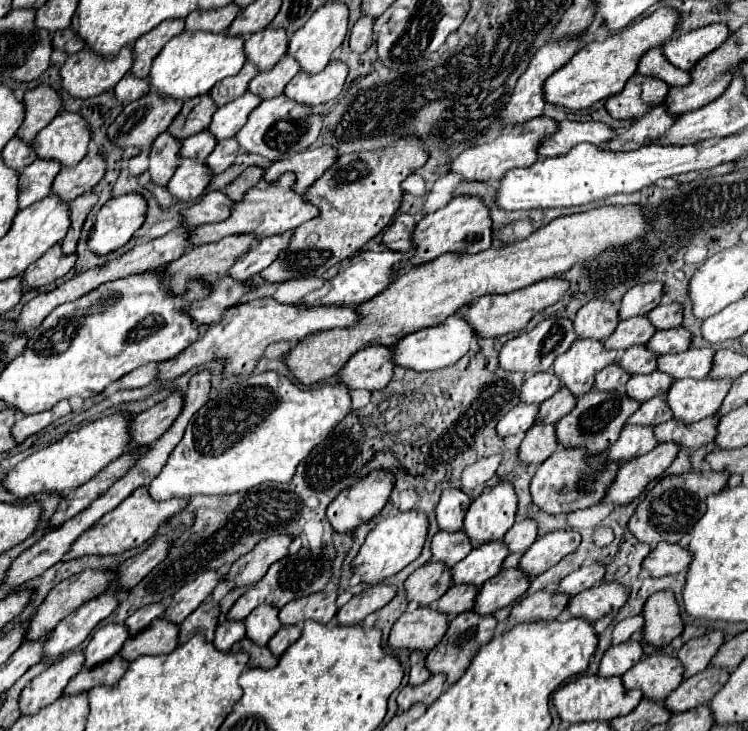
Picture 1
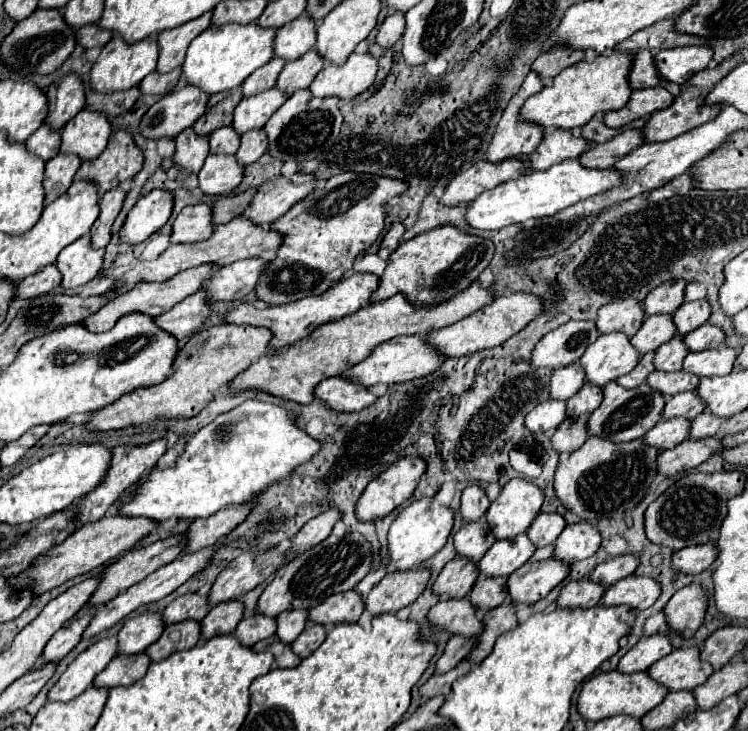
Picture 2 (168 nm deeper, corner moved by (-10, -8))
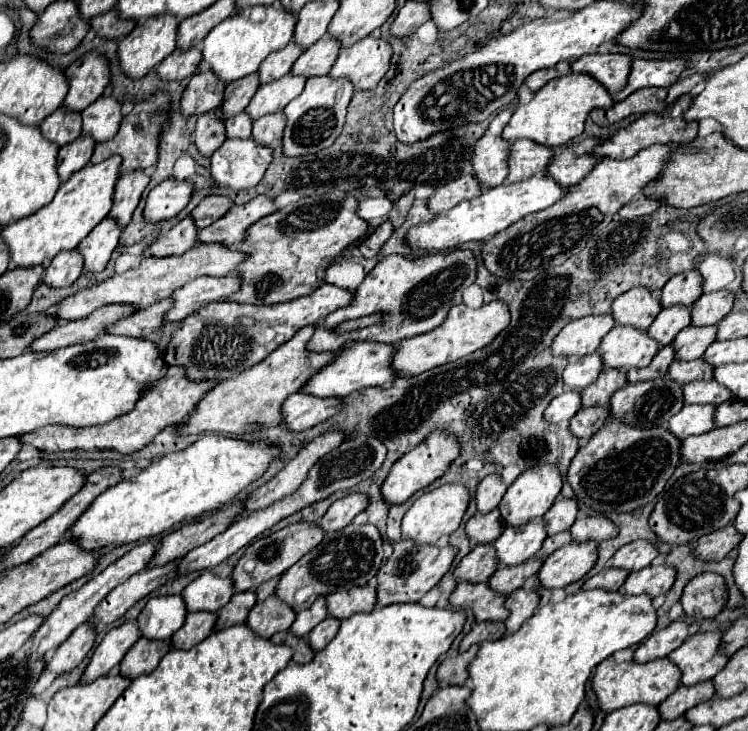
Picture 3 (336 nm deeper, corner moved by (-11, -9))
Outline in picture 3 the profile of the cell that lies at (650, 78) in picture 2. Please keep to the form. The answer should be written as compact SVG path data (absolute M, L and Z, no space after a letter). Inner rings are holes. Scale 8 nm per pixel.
M607 53L595 57L581 57L571 67L575 73L591 73L601 81L613 95L623 91L631 73L631 55L625 53Z

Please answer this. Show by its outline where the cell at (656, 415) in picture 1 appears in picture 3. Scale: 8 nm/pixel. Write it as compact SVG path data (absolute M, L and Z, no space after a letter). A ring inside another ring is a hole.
M693 381L683 387L685 405L721 405L729 397L731 393L727 393L727 389L723 389L717 381Z

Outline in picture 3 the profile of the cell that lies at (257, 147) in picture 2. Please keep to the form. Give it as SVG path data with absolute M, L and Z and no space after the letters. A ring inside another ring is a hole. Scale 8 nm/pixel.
M273 113L267 117L261 117L253 123L253 141L257 145L269 147L271 143L279 141L279 135L283 133L283 113Z

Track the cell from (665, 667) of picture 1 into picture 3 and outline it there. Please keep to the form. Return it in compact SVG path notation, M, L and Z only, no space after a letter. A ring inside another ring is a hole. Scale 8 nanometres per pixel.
M713 631L711 633L697 633L697 635L687 637L681 647L677 647L673 653L669 653L667 659L673 665L677 665L679 671L681 671L681 685L697 685L701 681L709 681L725 667L729 657L723 657L717 651L719 639L721 639L721 633L713 633Z

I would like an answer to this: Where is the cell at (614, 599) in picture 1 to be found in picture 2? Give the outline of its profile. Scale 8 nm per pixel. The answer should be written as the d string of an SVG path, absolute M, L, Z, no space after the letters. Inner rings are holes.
M628 576L612 584L600 602L604 606L630 604L632 608L644 610L644 608L650 608L658 600L658 596L660 596L660 584L654 578Z

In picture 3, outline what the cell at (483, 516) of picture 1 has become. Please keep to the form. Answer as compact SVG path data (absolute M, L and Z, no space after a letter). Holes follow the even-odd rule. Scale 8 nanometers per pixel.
M555 465L523 471L499 503L501 519L507 527L521 527L543 517L561 491L561 473Z

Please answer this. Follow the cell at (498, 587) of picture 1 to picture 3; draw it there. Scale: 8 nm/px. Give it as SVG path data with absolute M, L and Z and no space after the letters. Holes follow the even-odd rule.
M573 541L543 561L537 573L539 583L545 589L555 589L579 581L595 565L595 559L597 545L575 545Z

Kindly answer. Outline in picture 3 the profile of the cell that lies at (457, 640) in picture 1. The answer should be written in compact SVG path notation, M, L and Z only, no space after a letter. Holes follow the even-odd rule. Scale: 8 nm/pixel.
M517 589L515 593L511 593L505 601L505 607L509 609L509 617L505 621L505 637L515 633L521 623L525 619L529 619L535 609L537 609L537 603L539 603L539 595L537 591L523 591L523 589Z

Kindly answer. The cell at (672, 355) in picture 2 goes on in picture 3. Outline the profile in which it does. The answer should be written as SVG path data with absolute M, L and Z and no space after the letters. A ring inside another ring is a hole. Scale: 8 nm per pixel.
M685 327L675 341L675 361L693 361L699 359L705 349L715 341L715 327Z

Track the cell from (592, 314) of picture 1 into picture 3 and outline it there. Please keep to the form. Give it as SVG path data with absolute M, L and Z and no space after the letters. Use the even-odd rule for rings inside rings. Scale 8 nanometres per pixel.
M635 287L619 295L611 305L611 315L617 325L631 325L645 331L655 315L661 311L659 301L651 297L651 291L645 287Z

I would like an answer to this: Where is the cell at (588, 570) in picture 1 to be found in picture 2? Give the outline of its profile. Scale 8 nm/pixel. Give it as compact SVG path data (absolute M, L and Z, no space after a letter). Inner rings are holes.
M620 554L616 558L610 558L610 560L602 562L602 564L598 564L590 580L592 582L602 582L606 586L612 586L614 582L634 574L638 564L640 564L640 560L638 560L636 554Z

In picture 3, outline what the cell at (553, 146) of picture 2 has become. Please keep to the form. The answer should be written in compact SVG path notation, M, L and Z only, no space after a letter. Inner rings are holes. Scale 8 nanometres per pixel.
M517 139L509 155L509 175L507 181L523 181L535 173L545 173L547 165L555 157L555 147L539 145L531 139Z

